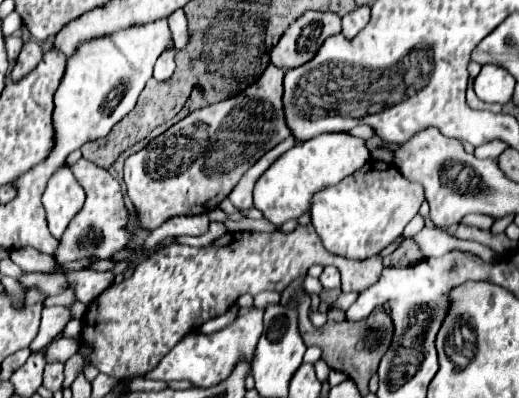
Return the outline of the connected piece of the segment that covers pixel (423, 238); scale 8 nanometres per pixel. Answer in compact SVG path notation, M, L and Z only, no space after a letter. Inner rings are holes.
M427 222L427 226L413 238L415 244L419 246L419 252L423 258L431 258L431 256L443 256L451 250L461 250L477 254L479 258L483 258L485 262L495 262L499 260L499 256L489 250L487 246L481 246L475 241L461 240L449 234L447 230L441 230L437 226L433 226L431 222ZM425 250L425 252L423 252Z

